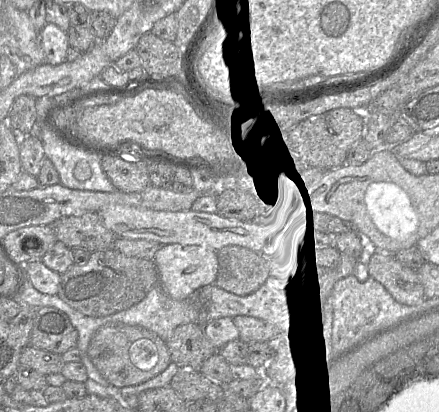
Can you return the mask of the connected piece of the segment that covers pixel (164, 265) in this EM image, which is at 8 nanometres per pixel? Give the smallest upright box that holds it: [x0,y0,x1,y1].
[154,244,218,299]

